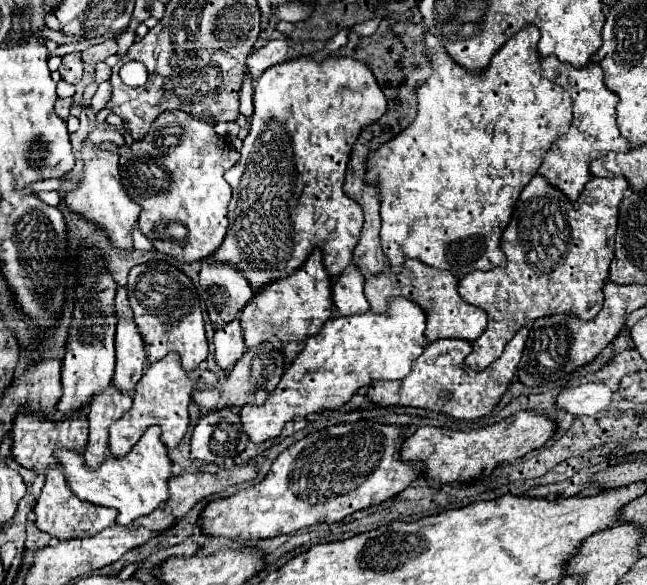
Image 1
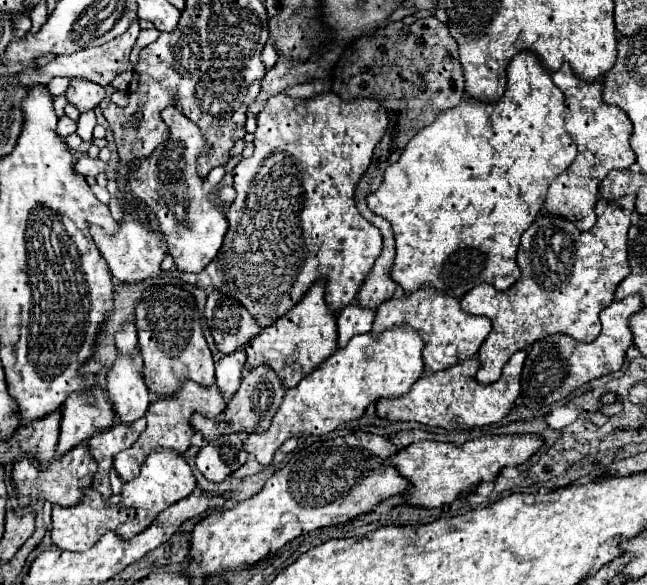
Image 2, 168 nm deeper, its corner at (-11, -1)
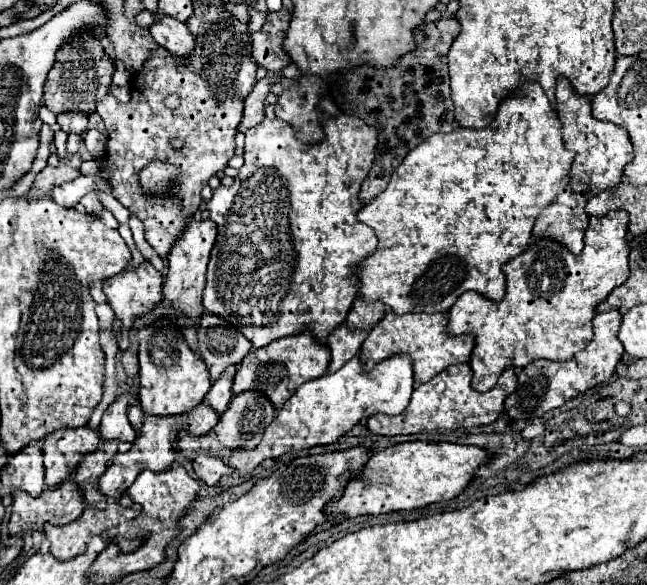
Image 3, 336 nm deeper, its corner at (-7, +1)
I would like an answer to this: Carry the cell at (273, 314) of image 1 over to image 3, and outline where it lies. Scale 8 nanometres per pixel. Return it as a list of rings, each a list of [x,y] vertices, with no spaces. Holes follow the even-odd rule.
[[[310,332],[280,338],[260,350],[250,350],[248,358],[244,358],[244,362],[236,370],[232,394],[236,396],[246,390],[262,392],[270,398],[274,408],[280,410],[280,406],[284,406],[284,402],[296,392],[296,388],[300,384],[304,384],[312,378],[316,380],[316,378],[324,376],[328,362],[330,362],[330,350],[324,344],[316,342],[316,338],[312,338]]]

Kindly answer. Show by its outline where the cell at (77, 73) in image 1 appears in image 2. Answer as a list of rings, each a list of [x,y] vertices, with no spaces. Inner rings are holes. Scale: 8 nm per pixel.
[[[72,78],[66,96],[70,104],[74,104],[80,112],[84,112],[96,108],[104,100],[106,90],[100,84],[90,82],[86,78]]]

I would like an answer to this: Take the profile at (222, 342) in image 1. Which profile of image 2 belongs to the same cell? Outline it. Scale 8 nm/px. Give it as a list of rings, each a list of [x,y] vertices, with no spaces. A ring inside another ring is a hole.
[[[238,348],[232,354],[224,354],[216,362],[216,386],[222,390],[224,398],[230,398],[238,390],[244,366],[246,366],[244,348]]]

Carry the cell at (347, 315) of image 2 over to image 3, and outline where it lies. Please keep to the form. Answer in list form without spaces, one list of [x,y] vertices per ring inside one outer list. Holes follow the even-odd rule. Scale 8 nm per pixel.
[[[344,324],[338,326],[338,328],[330,334],[330,338],[328,338],[328,342],[326,342],[328,348],[330,348],[330,354],[332,354],[328,370],[330,370],[330,372],[336,372],[336,370],[340,370],[340,368],[344,366],[344,362],[352,360],[352,358],[358,354],[358,350],[360,350],[360,346],[362,346],[362,342],[364,342],[366,336],[368,336],[368,334],[364,334],[362,330],[352,332],[352,330],[348,330]]]

